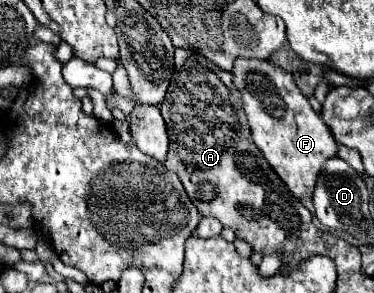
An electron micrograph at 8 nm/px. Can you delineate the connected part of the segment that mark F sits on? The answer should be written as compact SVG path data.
M235 61L233 83L243 95L255 145L259 145L267 163L293 195L299 199L313 197L323 165L337 157L339 151L329 127L321 121L319 113L311 109L307 97L299 93L291 73L285 73L269 61Z

